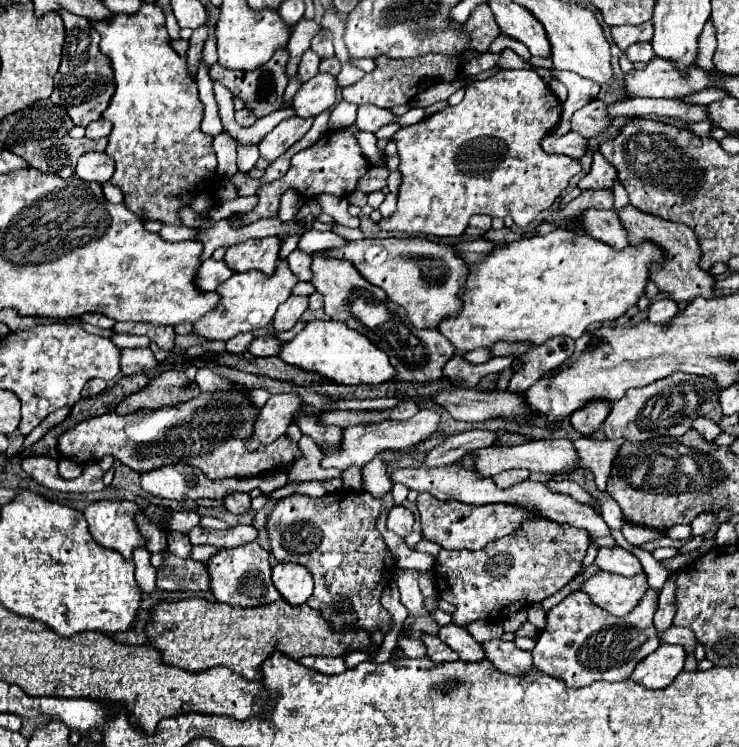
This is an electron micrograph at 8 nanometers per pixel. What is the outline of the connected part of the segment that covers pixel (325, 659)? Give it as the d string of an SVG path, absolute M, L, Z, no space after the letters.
M306 656L298 660L306 668L318 670L322 674L342 674L346 670L342 658L330 658L330 656Z

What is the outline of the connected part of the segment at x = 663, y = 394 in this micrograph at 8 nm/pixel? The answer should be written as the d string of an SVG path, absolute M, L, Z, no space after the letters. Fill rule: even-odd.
M676 372L646 388L628 390L628 394L612 404L602 430L608 440L624 438L628 442L642 442L654 436L680 436L692 428L692 422L696 418L718 406L718 396L720 390L716 390L716 384L712 380Z

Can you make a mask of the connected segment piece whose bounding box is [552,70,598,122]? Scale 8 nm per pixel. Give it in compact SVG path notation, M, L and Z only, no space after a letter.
M552 70L552 74L568 88L568 98L564 102L564 110L562 110L562 118L572 118L572 114L582 108L588 100L592 100L592 96L598 94L598 88L594 92L594 82L592 80L586 80L586 78L580 78L578 74L567 70Z

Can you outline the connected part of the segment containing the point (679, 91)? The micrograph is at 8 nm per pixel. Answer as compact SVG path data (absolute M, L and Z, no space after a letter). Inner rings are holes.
M654 56L646 68L624 74L622 90L628 98L682 98L690 92L710 88L710 82L718 76L722 74L714 72L708 76L696 66L688 78L680 78L680 74L672 70L672 62L664 62L664 58Z

